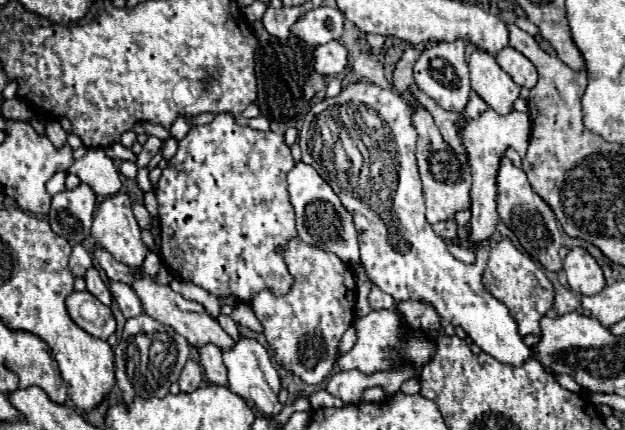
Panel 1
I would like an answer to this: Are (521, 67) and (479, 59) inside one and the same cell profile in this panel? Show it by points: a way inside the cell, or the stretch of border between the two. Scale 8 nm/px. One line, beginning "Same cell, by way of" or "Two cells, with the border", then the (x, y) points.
Two cells, with the border (497, 55), (498, 64), (500, 64), (500, 66), (512, 77), (512, 80), (514, 80), (514, 82), (516, 82), (516, 84), (521, 87)

